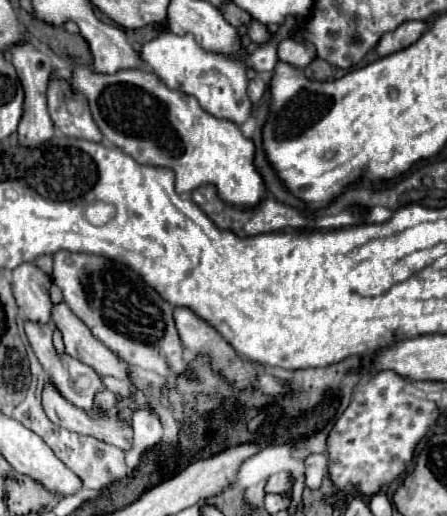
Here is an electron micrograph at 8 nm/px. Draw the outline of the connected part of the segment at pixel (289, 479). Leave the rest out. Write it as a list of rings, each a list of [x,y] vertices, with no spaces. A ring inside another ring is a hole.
[[[281,471],[281,473],[275,473],[269,477],[267,485],[265,485],[265,491],[267,493],[285,493],[293,487],[295,483],[295,477],[291,471]]]

